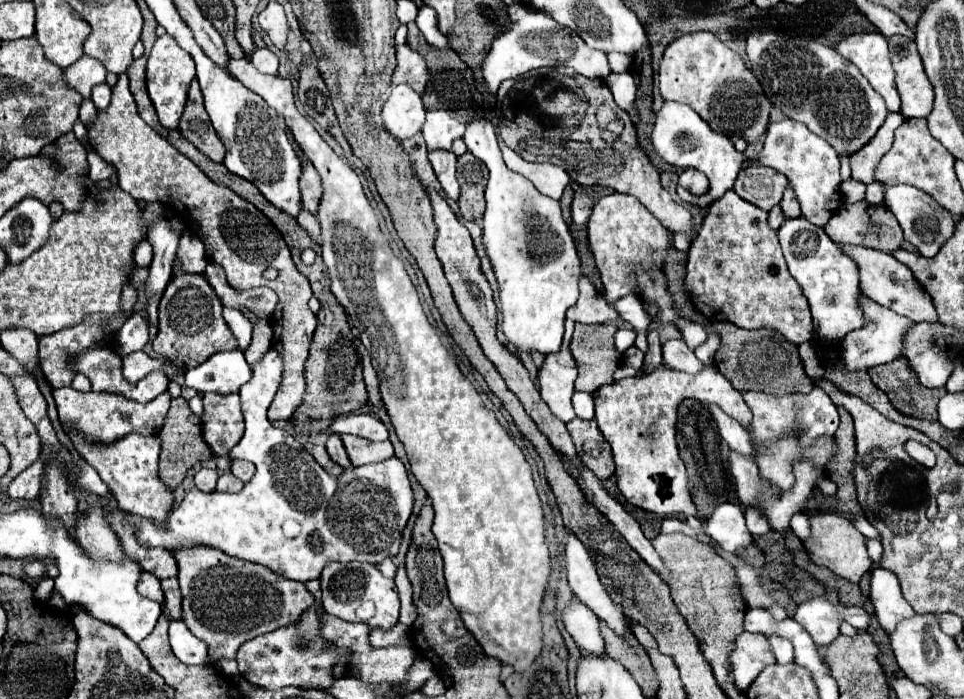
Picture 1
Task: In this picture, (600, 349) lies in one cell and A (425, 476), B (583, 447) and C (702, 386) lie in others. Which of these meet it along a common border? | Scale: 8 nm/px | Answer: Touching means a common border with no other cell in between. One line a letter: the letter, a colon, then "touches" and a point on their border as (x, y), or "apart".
A: apart
B: apart
C: touches (604, 385)

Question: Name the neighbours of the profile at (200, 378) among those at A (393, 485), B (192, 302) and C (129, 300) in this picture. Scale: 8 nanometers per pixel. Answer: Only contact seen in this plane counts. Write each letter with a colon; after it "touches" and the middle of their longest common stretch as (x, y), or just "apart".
A: touches (247, 380)
B: touches (210, 356)
C: apart

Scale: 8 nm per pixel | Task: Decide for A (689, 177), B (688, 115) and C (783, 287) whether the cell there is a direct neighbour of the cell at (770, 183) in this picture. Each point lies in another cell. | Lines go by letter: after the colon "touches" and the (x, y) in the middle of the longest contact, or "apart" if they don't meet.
A: apart
B: touches (737, 176)
C: touches (748, 201)

